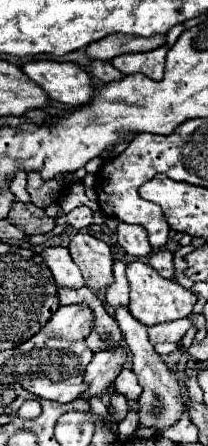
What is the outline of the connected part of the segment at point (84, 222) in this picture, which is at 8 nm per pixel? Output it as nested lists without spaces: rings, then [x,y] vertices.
[[[78,206],[78,208],[74,208],[72,212],[68,212],[68,214],[62,214],[60,218],[56,218],[56,222],[58,224],[68,224],[68,226],[72,226],[74,230],[84,230],[84,228],[88,228],[90,224],[92,224],[92,210],[88,208],[88,206]]]

